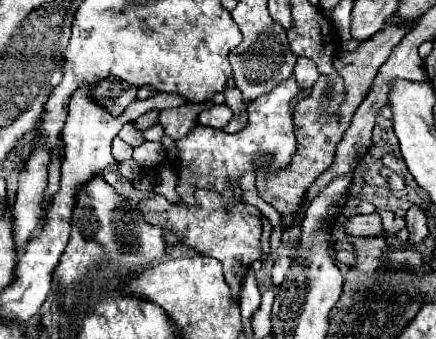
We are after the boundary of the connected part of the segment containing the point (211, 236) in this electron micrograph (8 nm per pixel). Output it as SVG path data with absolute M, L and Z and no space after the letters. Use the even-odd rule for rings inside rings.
M195 190L195 206L187 206L185 202L171 204L161 194L149 194L145 200L141 200L135 210L139 210L147 224L159 226L163 232L169 230L177 236L177 240L203 254L219 260L223 264L225 280L231 288L231 296L239 300L241 282L245 280L245 274L241 274L241 264L251 266L251 262L261 258L261 214L255 206L249 206L245 202L227 202L219 192L213 190Z

